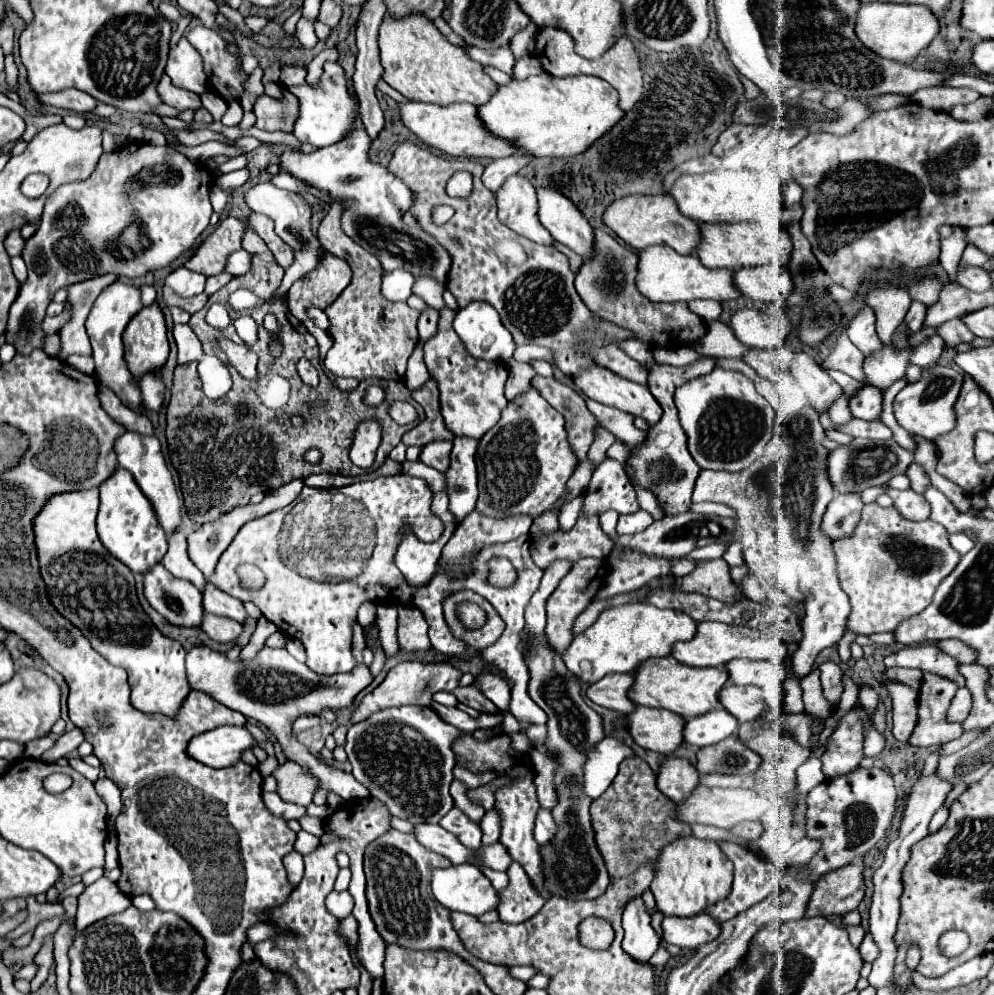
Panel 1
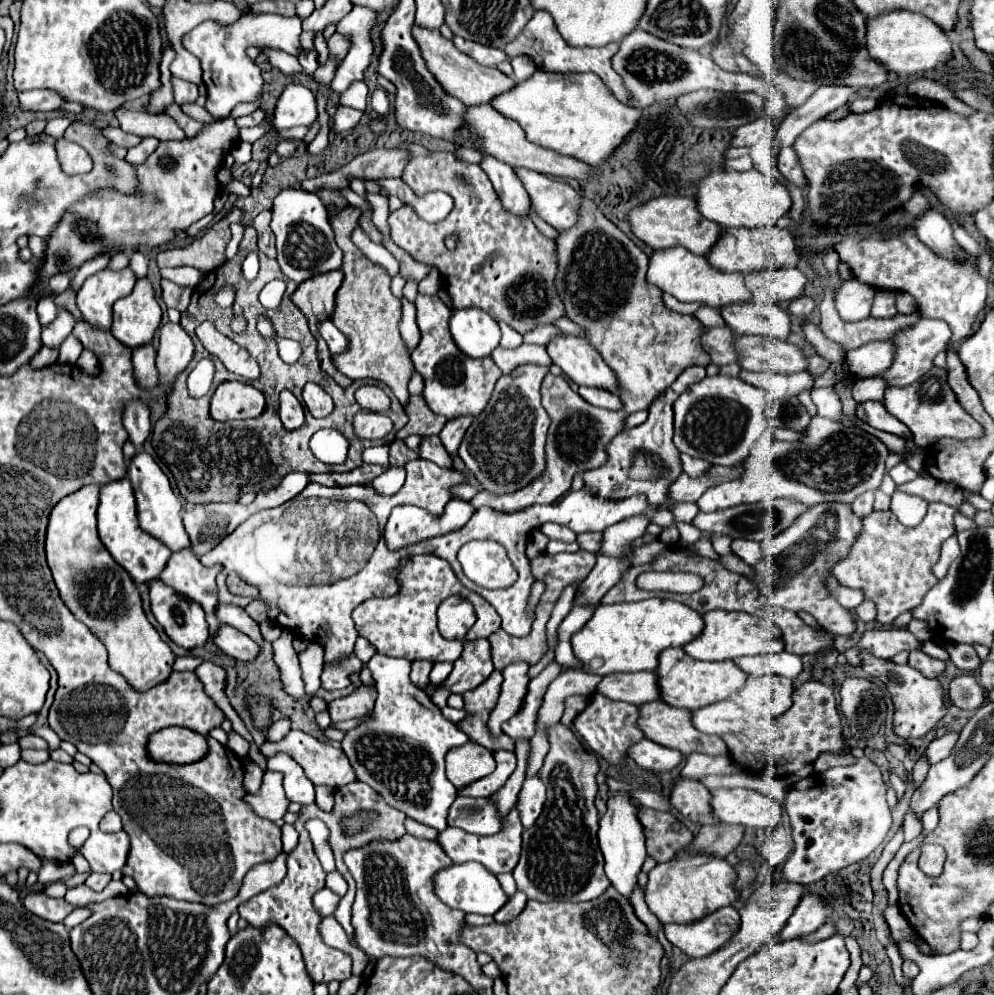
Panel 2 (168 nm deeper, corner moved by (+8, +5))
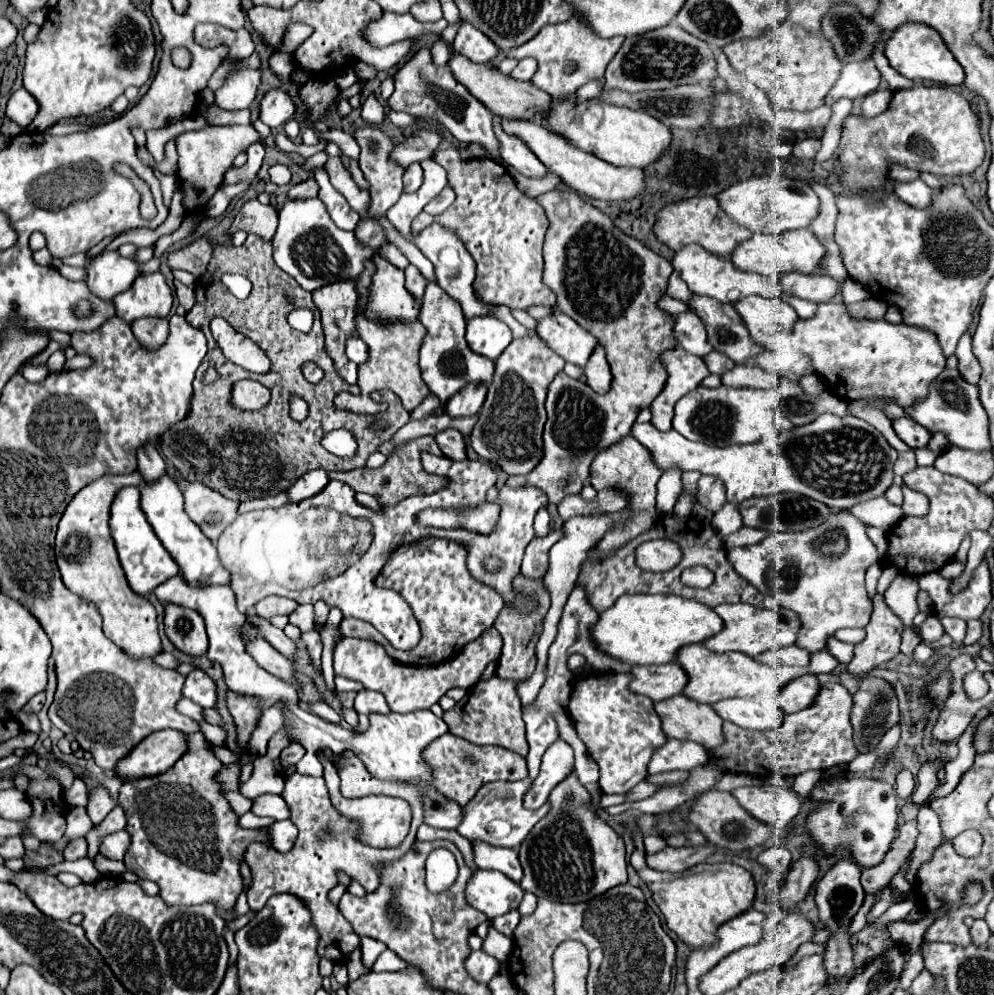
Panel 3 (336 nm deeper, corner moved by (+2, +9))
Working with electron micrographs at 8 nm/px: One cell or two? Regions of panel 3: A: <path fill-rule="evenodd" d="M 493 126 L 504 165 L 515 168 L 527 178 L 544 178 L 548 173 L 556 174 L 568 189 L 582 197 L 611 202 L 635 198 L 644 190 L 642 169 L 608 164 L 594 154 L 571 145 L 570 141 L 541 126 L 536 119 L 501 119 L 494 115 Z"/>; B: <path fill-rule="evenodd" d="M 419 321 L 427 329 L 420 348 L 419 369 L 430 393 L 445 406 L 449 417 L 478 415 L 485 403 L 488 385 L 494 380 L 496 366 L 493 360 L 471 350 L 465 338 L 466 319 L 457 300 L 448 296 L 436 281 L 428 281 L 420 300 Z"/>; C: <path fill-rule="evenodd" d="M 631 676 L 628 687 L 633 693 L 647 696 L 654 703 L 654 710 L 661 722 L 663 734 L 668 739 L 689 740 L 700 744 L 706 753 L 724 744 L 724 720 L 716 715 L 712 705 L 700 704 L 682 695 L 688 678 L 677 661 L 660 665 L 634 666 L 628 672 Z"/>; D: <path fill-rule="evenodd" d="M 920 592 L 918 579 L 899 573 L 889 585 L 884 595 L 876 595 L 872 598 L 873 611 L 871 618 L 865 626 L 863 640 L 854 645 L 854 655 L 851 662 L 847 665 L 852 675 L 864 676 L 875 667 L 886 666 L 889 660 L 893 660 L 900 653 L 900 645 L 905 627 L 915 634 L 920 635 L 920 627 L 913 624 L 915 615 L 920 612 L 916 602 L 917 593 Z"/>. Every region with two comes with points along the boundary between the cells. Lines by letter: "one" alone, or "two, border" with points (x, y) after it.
A: two, border (502, 119), (500, 122), (501, 128), (506, 133), (515, 135), (548, 172)
B: two, border (488, 384), (486, 382), (468, 383), (445, 402)
C: two, border (681, 694), (675, 694), (654, 703)
D: two, border (884, 595), (884, 603), (901, 620), (904, 627)

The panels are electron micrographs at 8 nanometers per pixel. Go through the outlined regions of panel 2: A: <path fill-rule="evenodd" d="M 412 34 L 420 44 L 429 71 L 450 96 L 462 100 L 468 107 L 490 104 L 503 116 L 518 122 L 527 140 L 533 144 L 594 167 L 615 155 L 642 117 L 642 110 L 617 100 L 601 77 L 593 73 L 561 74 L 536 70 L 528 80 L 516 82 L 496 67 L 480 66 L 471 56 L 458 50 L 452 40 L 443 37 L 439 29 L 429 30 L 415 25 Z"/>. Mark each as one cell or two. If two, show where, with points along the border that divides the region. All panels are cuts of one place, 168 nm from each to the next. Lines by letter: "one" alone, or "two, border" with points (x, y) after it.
A: two, border (518, 83), (510, 89), (501, 92), (490, 103)

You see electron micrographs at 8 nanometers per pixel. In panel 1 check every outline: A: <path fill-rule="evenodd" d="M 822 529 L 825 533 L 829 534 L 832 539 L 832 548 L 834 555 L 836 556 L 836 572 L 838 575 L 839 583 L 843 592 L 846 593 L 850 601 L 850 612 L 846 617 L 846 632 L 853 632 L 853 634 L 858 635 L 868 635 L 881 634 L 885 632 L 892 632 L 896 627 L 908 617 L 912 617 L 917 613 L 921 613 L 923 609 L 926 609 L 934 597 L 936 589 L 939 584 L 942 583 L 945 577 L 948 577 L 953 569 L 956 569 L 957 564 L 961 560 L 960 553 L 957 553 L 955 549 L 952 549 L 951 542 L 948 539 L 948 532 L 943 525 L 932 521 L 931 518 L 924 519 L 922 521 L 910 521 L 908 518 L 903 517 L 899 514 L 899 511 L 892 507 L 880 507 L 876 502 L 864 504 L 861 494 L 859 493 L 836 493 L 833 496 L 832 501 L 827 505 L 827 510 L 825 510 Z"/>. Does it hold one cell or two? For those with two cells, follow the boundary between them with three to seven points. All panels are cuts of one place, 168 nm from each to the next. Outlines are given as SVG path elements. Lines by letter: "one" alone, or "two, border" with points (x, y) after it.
A: two, border (864, 504), (854, 529), (850, 533), (832, 540)

